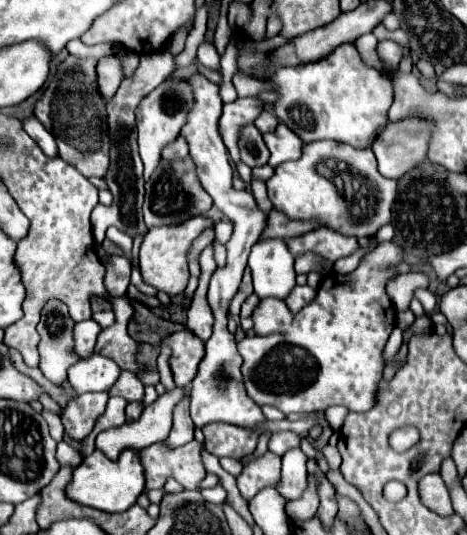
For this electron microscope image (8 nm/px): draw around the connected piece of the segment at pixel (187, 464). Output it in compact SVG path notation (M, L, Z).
M159 441L139 451L145 469L145 491L163 489L169 477L179 481L185 489L197 489L197 483L205 477L199 453L201 443L197 441L181 447L169 447L165 441Z

